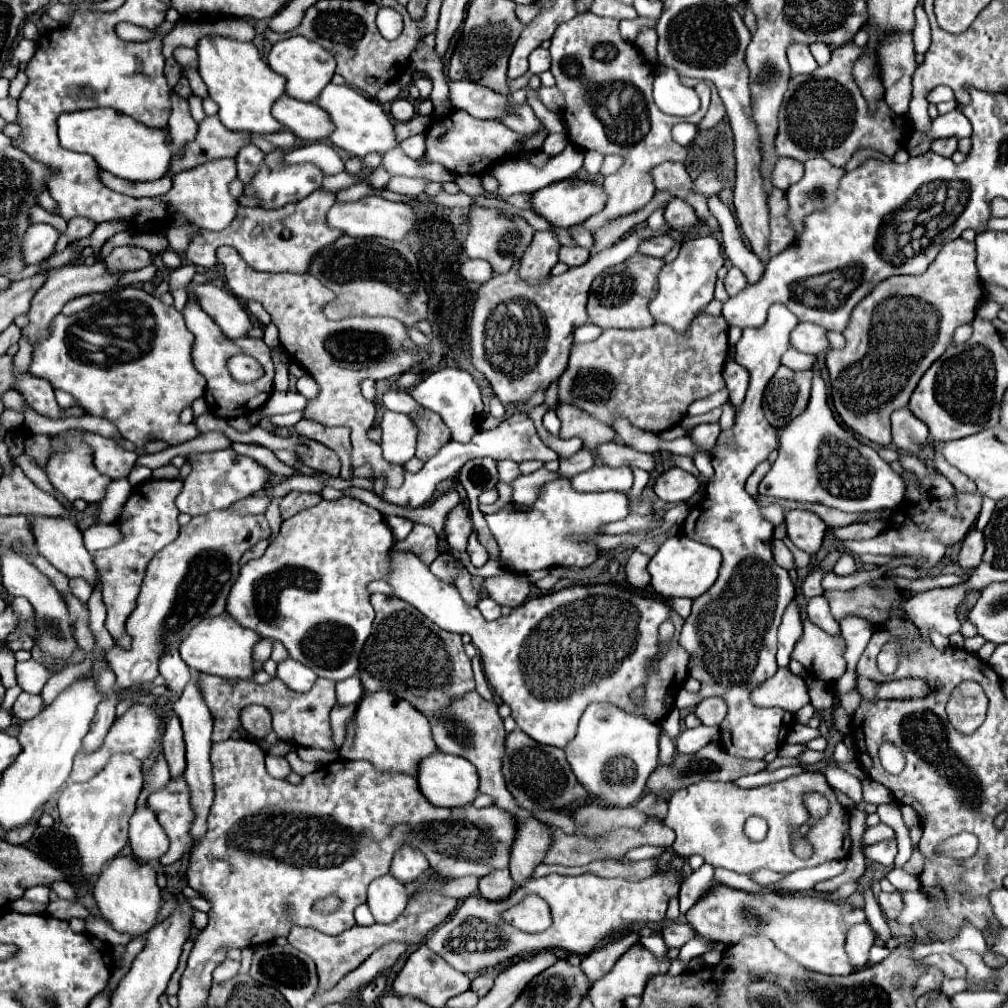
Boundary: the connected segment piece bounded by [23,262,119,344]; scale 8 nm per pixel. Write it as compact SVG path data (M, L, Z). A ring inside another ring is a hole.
M97 262L93 266L85 266L85 264L65 264L61 268L51 268L47 270L47 280L45 284L41 286L41 290L35 294L33 302L31 302L31 310L27 312L27 318L29 318L29 326L23 328L23 334L29 338L31 344L39 342L45 338L45 332L51 324L51 320L61 312L61 308L77 298L77 296L83 296L83 294L93 294L93 292L109 292L115 288L119 276L111 276L107 270L105 270L105 264L103 262Z

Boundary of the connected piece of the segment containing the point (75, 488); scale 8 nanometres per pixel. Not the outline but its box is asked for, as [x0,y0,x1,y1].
[47,430,111,502]

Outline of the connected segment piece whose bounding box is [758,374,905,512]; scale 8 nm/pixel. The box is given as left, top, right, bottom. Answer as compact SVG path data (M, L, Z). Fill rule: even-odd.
M813 374L807 410L793 418L779 434L779 456L761 480L758 491L765 496L801 502L819 502L841 512L873 512L897 508L905 496L905 482L879 454L843 430L827 408L827 386L821 374Z

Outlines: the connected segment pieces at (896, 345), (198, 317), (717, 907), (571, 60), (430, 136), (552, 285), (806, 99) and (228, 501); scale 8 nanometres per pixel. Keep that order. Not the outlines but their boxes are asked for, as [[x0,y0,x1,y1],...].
[[827,238,983,446],[183,300,273,418],[685,882,865,976],[549,12,709,232],[425,110,547,176],[471,228,661,406],[775,42,911,166],[175,448,269,516]]

